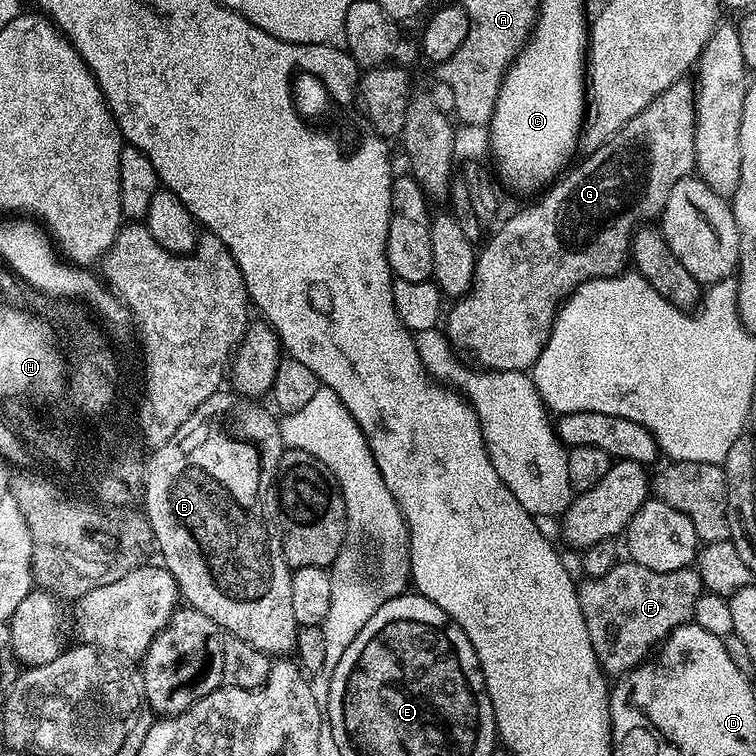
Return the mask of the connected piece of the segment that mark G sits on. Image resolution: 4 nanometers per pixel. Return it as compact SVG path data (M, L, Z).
M685 78L674 82L674 86L662 90L662 94L658 94L658 98L654 98L654 102L650 102L650 106L646 106L646 110L642 110L642 114L630 118L630 122L626 122L626 126L622 126L622 130L618 130L602 146L598 146L598 150L587 153L587 155L583 157L585 160L582 161L572 173L569 171L563 179L553 183L551 187L543 193L545 196L542 197L537 204L532 204L529 208L524 208L521 212L514 213L509 220L505 220L505 218L501 219L498 227L495 229L497 232L489 238L488 245L486 245L485 248L481 247L479 249L476 258L474 278L472 279L472 289L470 289L465 296L459 297L459 299L453 303L456 305L454 305L452 309L447 309L446 320L448 316L448 328L446 327L446 335L449 344L461 353L469 352L469 354L477 360L475 363L484 370L523 372L532 369L536 364L538 354L542 354L542 350L550 338L552 324L556 320L556 314L561 303L567 300L568 296L579 284L584 284L586 281L593 280L594 278L619 276L621 272L625 271L626 261L630 256L632 233L635 232L637 228L655 221L660 213L664 211L666 198L670 198L670 190L674 190L674 186L682 178L693 175L696 166L696 159L694 158L695 125L696 90L693 81Z

